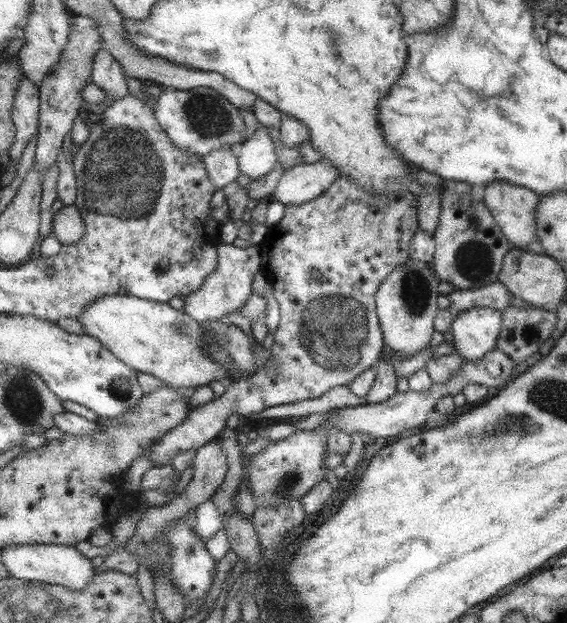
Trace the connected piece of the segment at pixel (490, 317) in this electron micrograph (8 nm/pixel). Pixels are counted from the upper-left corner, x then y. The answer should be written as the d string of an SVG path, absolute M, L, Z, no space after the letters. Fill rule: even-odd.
M490 307L471 308L459 312L452 322L453 345L464 360L482 360L484 355L496 350L502 330L502 311Z

